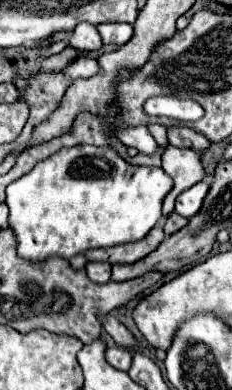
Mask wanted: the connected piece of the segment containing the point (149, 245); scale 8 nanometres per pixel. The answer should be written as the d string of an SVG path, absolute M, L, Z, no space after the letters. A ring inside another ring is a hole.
M161 224L153 226L151 232L137 242L131 244L119 244L119 246L111 246L111 248L97 248L97 250L87 250L85 256L87 260L93 262L109 262L109 264L133 264L137 260L141 260L143 256L151 254L161 242L163 242L165 234Z

